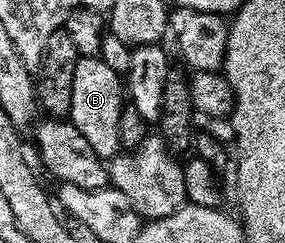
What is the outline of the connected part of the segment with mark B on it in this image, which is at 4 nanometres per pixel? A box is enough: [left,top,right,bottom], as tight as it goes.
[69,56,125,158]

